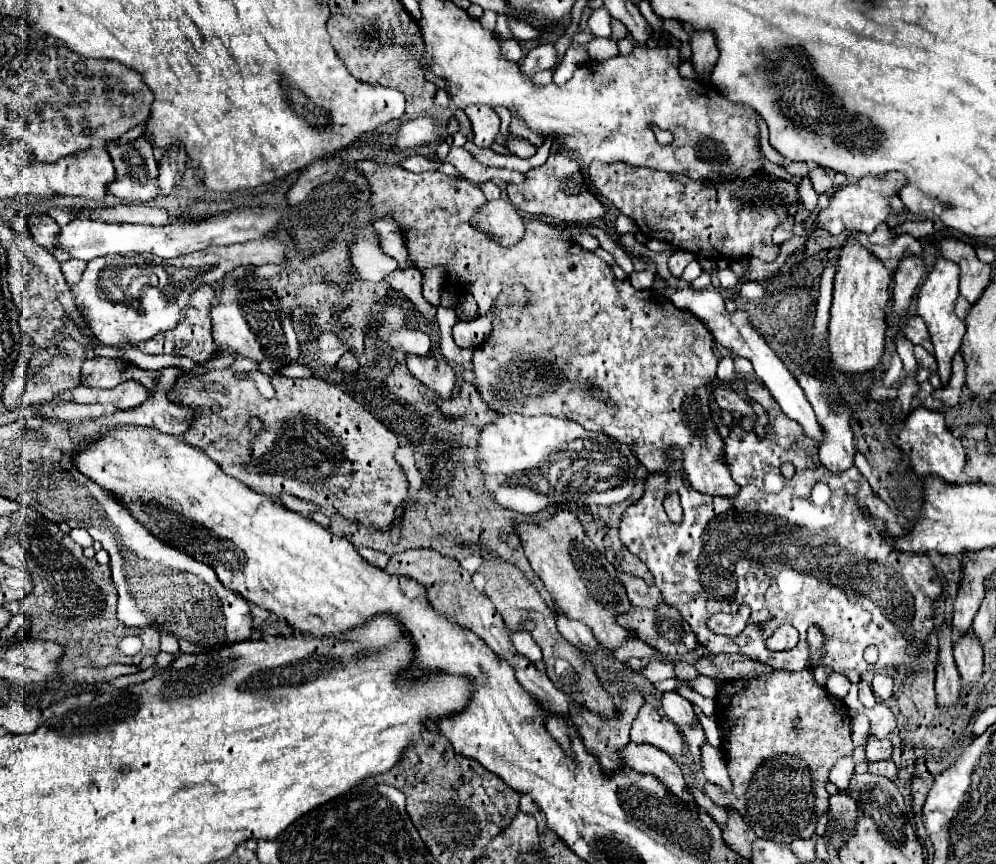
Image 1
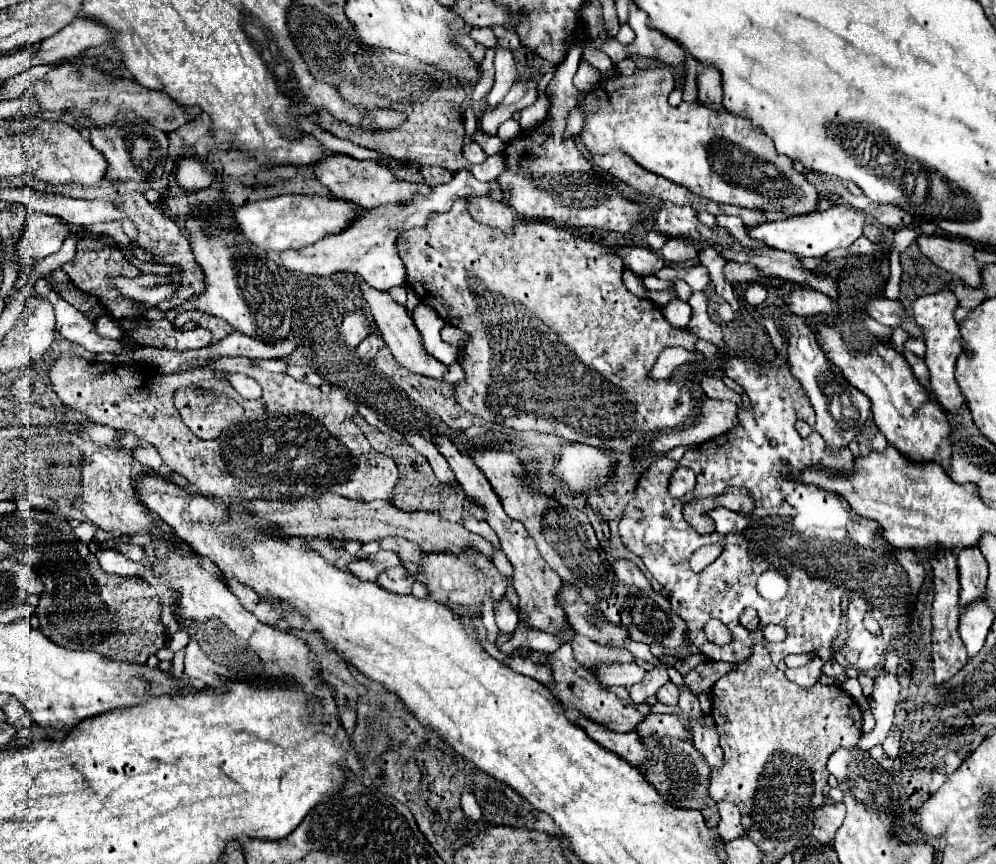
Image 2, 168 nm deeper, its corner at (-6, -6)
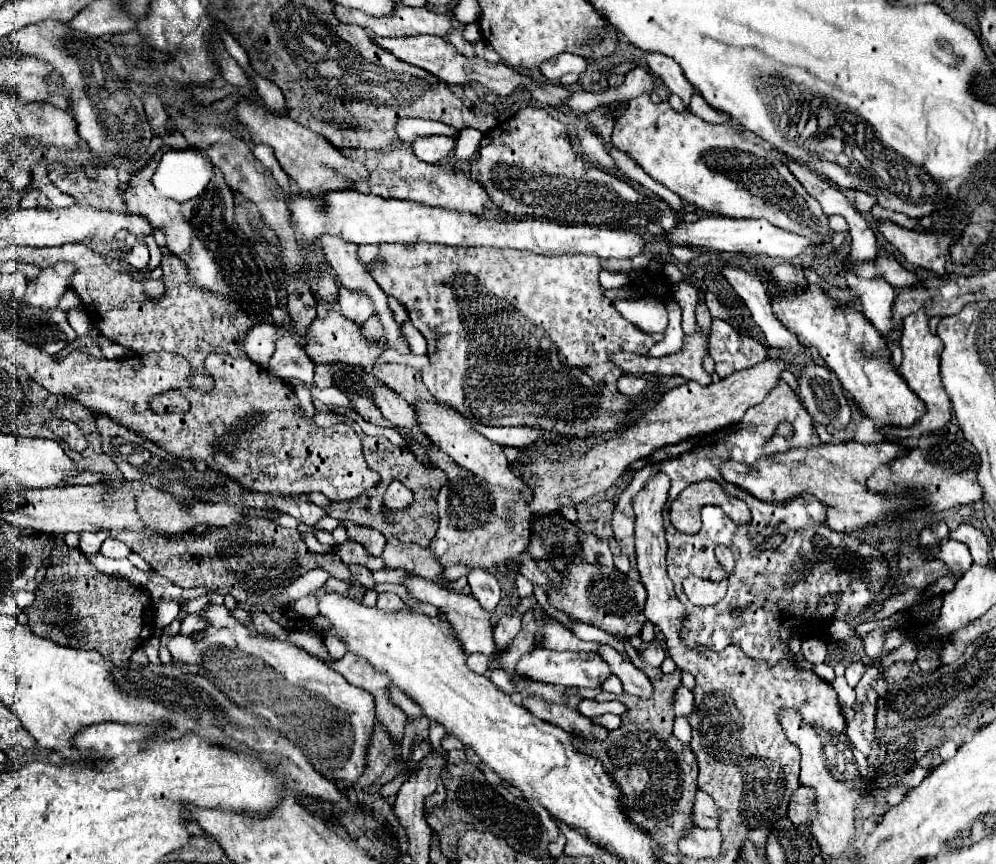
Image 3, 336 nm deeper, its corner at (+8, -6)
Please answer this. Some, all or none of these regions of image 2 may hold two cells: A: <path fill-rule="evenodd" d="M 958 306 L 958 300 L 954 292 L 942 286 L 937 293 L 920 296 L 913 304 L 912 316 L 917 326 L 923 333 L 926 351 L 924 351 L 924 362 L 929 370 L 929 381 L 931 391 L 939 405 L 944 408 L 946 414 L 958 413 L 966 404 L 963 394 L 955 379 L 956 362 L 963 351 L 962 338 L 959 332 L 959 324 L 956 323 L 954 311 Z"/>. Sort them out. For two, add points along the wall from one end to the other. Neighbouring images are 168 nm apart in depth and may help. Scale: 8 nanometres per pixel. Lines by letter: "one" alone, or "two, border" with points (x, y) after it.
A: one

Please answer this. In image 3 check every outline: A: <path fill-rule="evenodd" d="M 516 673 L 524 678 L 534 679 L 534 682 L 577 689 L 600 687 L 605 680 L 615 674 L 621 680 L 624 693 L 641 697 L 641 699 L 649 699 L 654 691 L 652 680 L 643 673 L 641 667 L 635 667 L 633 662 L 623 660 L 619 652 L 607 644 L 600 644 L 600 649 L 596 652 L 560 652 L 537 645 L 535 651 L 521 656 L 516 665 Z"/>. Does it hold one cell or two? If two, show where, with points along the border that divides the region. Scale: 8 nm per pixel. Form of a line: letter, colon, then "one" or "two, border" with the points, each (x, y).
A: two, border (595, 652), (608, 664), (612, 673)

